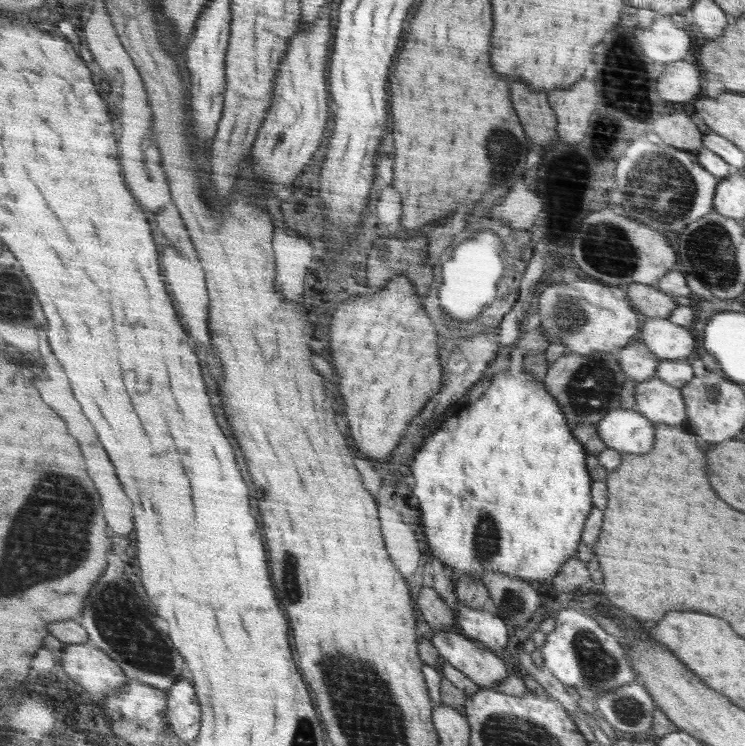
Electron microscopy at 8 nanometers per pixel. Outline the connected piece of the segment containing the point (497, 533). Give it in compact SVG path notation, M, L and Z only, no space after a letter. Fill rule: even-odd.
M525 371L518 375L510 375L503 372L494 375L489 388L474 403L467 405L451 418L444 422L437 422L431 434L425 435L424 443L420 445L418 453L411 463L411 472L415 480L412 483L412 492L417 496L421 512L421 525L426 532L428 550L432 552L433 559L439 560L444 566L450 568L452 579L457 582L465 576L471 578L483 578L484 571L492 570L502 572L508 576L515 576L525 581L554 578L566 565L567 560L576 554L584 522L594 508L594 500L591 498L591 486L593 480L586 468L586 447L574 437L573 429L569 424L567 416L562 414L560 405L554 395L546 389L541 380L536 380Z

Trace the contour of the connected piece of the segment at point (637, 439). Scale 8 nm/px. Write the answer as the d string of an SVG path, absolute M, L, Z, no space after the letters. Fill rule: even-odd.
M618 407L597 424L598 436L607 448L644 454L655 446L657 426L639 411Z

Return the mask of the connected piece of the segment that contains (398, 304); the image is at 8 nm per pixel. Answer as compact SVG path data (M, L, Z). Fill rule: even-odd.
M402 273L388 280L386 287L370 294L366 302L360 298L338 305L328 321L331 371L337 379L335 392L346 404L346 418L350 422L352 438L358 450L370 460L386 460L398 446L408 422L421 412L426 402L438 394L442 386L442 371L438 358L438 335L424 311L423 301L412 280Z

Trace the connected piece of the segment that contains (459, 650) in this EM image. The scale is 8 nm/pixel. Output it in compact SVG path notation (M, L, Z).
M456 628L436 632L431 643L443 660L460 669L482 689L492 689L508 676L506 664L498 655L476 640L466 638Z

